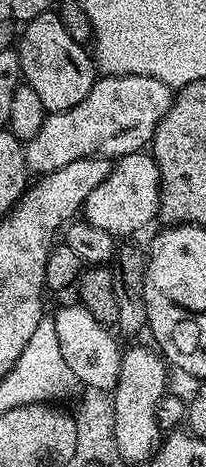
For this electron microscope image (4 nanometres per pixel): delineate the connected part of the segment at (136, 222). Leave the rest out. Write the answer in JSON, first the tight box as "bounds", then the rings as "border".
{"bounds":[83,152,161,236],"border":[[[138,152],[125,154],[116,159],[110,169],[107,180],[99,184],[87,196],[83,207],[84,221],[90,222],[95,228],[101,228],[114,236],[133,234],[141,230],[152,218],[158,217],[161,208],[161,177],[152,153]]]}

